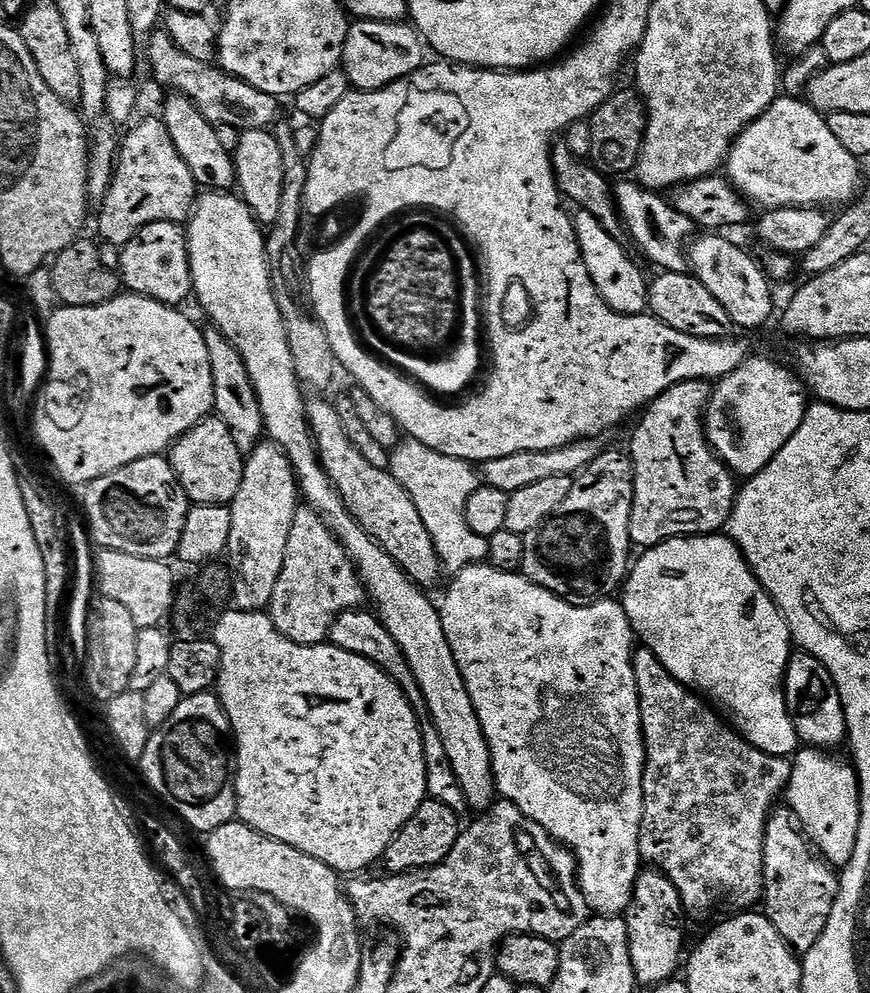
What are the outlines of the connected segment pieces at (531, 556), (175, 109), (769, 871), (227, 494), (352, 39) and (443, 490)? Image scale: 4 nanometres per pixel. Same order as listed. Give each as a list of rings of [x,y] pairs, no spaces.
[[[601,451],[595,458],[589,468],[585,468],[572,481],[572,489],[566,498],[566,502],[562,502],[562,506],[558,506],[558,510],[552,516],[548,517],[535,532],[528,533],[524,537],[524,567],[523,575],[529,580],[534,581],[538,586],[542,586],[546,590],[550,590],[555,596],[561,596],[562,599],[568,600],[571,604],[589,605],[596,603],[613,595],[612,591],[619,589],[625,583],[626,577],[630,572],[630,559],[628,560],[628,551],[634,548],[632,543],[632,535],[630,534],[630,522],[632,521],[632,499],[636,493],[634,483],[634,465],[631,455],[627,451],[624,452],[604,452]]]
[[[179,94],[169,95],[164,104],[162,119],[166,130],[170,130],[170,138],[174,138],[174,146],[178,154],[182,154],[182,162],[190,166],[190,174],[194,174],[197,185],[204,190],[232,190],[236,188],[236,161],[233,153],[222,146],[218,139],[216,125],[211,124],[207,118],[190,102],[190,98]]]
[[[787,806],[773,808],[764,839],[762,912],[793,952],[808,952],[814,942],[822,938],[822,930],[826,930],[826,922],[830,922],[830,910],[834,910],[839,889],[837,869],[808,843],[807,836],[800,831],[792,815],[792,809]]]
[[[215,414],[177,439],[170,449],[170,459],[174,474],[178,474],[178,482],[182,482],[182,490],[186,490],[192,504],[231,505],[238,494],[238,486],[242,486],[245,453],[238,450],[230,426]]]
[[[360,20],[348,30],[342,67],[357,92],[382,90],[417,72],[426,63],[426,45],[419,32],[408,22]]]
[[[413,439],[397,444],[390,452],[392,477],[408,491],[414,506],[418,506],[418,514],[422,514],[422,522],[430,530],[440,563],[452,574],[488,558],[487,543],[470,538],[466,522],[466,502],[478,486],[478,472],[472,468],[475,467],[469,461],[436,452]]]

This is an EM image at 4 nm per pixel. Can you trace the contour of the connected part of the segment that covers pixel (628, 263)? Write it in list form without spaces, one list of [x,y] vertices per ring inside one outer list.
[[[577,211],[574,216],[576,241],[580,247],[580,258],[598,290],[598,294],[615,312],[623,316],[638,316],[648,308],[649,281],[644,280],[640,268],[628,257],[621,241],[603,228],[602,222],[588,211]]]

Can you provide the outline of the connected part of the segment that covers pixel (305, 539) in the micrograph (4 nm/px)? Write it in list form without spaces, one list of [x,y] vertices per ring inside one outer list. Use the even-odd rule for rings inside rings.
[[[309,506],[297,507],[294,523],[290,525],[290,539],[286,542],[286,562],[282,562],[282,574],[278,574],[278,582],[274,582],[274,598],[267,607],[276,629],[299,644],[322,644],[329,639],[334,621],[344,612],[359,609],[365,600],[360,573],[337,533],[320,512]]]

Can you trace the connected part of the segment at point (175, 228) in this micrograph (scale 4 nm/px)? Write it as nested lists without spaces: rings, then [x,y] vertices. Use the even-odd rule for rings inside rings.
[[[154,222],[148,224],[134,238],[130,238],[128,244],[123,245],[120,249],[121,264],[119,277],[123,287],[129,293],[137,296],[145,296],[151,300],[157,300],[163,304],[173,306],[183,305],[183,300],[193,295],[192,275],[190,274],[190,254],[188,253],[188,238],[185,229],[174,222]]]

